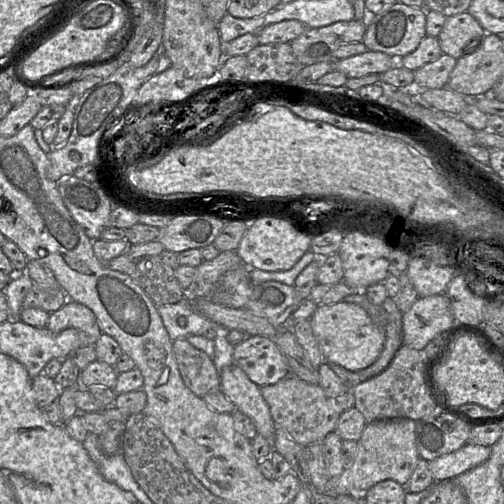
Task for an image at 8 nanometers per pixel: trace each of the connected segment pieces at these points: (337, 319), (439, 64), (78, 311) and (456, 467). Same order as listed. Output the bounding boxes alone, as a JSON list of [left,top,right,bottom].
[[310,301,385,371],[414,53,457,90],[48,300,102,347],[429,443,489,481]]

